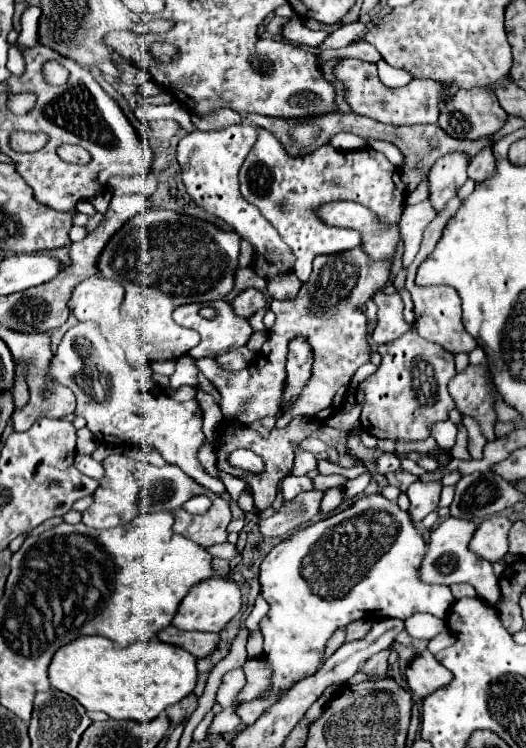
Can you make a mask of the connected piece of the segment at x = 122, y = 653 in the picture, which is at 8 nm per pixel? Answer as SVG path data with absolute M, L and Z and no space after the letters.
M77 637L59 647L49 663L49 683L77 699L87 711L103 711L111 719L151 721L169 705L195 689L195 657L159 639L139 641L125 649L105 637Z

